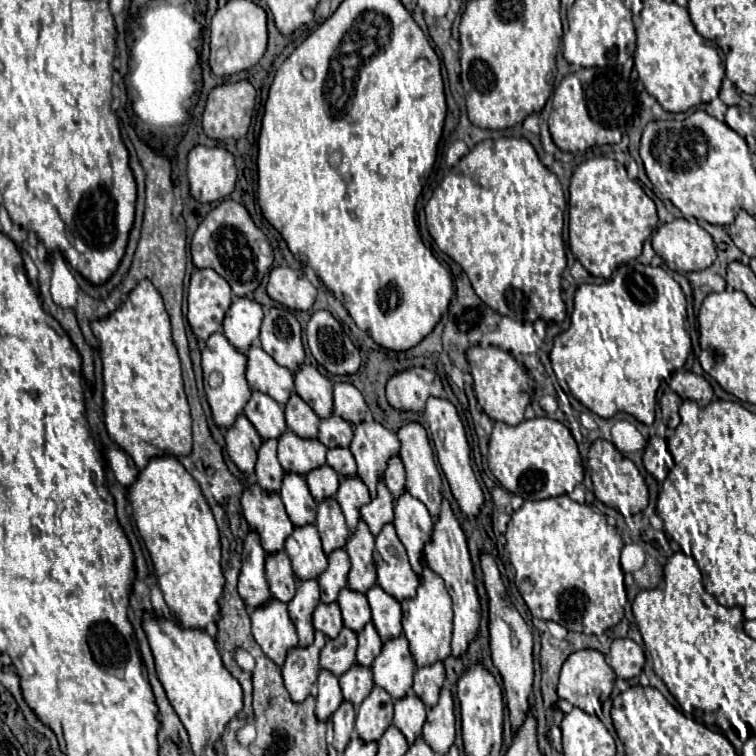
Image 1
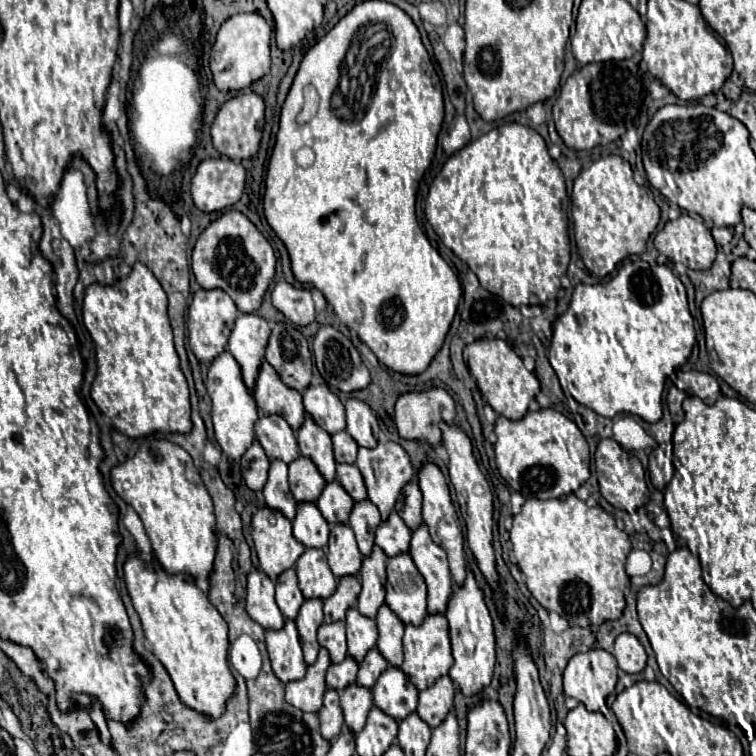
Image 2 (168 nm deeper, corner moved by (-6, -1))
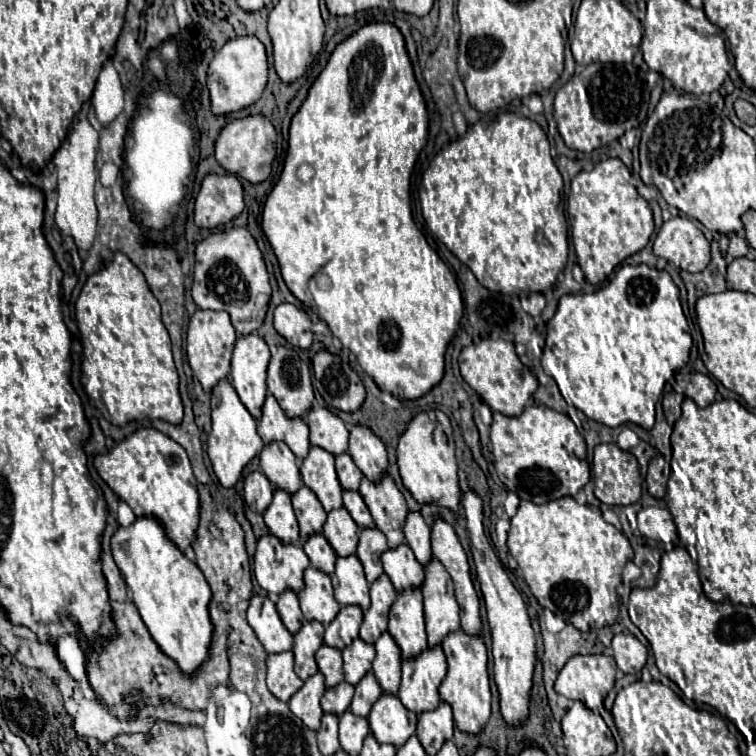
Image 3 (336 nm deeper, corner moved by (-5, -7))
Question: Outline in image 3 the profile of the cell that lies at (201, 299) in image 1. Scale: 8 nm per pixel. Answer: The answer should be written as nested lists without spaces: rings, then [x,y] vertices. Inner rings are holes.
[[[197,309],[191,315],[189,329],[187,329],[187,359],[205,391],[211,391],[221,379],[229,375],[229,363],[231,363],[231,351],[233,351],[235,339],[237,339],[237,333],[231,325],[227,311]]]

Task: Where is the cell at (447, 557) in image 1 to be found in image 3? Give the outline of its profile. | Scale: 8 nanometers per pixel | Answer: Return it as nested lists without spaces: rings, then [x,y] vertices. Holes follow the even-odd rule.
[[[453,631],[445,635],[441,641],[441,647],[447,657],[447,677],[443,679],[439,687],[439,695],[443,701],[447,701],[453,709],[455,725],[461,731],[467,733],[479,733],[481,727],[487,723],[491,709],[491,685],[489,685],[489,673],[487,673],[487,647],[483,643],[483,635],[467,635],[465,631]]]

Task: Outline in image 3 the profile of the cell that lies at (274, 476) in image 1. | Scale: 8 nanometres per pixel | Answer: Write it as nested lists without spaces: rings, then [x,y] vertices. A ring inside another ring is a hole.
[[[275,489],[273,501],[265,511],[265,525],[283,543],[299,543],[299,525],[291,507],[291,497],[285,489]]]

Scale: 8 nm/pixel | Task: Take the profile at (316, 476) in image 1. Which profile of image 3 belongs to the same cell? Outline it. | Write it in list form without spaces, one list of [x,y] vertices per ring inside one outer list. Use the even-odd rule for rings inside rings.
[[[345,507],[333,509],[327,513],[327,521],[323,525],[323,535],[337,551],[337,555],[353,555],[357,549],[357,531],[359,527],[353,523],[349,511]]]

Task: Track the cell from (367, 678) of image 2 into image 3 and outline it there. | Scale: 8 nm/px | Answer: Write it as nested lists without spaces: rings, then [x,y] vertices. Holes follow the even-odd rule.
[[[369,671],[361,681],[359,685],[355,685],[355,695],[353,695],[353,701],[351,701],[351,711],[355,715],[369,715],[373,703],[377,701],[377,695],[381,695],[383,689],[379,685],[379,681],[375,679],[373,671]]]

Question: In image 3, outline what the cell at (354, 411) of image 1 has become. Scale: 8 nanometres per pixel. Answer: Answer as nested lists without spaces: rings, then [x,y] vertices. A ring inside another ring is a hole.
[[[353,425],[347,451],[355,465],[369,475],[369,479],[379,479],[387,471],[387,451],[381,439],[365,425]]]

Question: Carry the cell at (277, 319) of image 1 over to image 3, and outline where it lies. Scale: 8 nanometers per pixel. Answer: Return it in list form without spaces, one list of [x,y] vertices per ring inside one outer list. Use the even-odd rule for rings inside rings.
[[[277,347],[267,369],[267,387],[289,417],[309,411],[313,403],[311,373],[297,347]]]

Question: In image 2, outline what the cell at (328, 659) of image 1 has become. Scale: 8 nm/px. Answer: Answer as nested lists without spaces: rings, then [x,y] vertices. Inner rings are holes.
[[[346,657],[342,663],[330,665],[330,669],[326,673],[326,687],[342,691],[342,689],[346,689],[346,685],[352,685],[356,681],[356,673],[358,673],[358,663],[354,659]]]

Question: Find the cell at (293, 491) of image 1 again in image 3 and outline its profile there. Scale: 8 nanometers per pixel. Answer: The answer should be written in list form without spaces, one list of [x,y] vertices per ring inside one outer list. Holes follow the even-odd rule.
[[[313,533],[303,543],[303,551],[307,553],[313,567],[317,567],[317,569],[321,569],[325,573],[333,573],[333,563],[337,559],[337,553],[329,545],[329,541],[323,537],[323,533]]]

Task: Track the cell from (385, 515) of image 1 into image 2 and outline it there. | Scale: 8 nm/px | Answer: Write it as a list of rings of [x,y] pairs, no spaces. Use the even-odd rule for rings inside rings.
[[[392,513],[388,521],[384,521],[376,529],[376,545],[388,555],[396,557],[398,553],[408,553],[410,549],[410,529],[406,523],[400,519],[398,513]]]

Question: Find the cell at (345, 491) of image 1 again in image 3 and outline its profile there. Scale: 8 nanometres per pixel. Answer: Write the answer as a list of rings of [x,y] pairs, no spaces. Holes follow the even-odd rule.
[[[365,527],[359,531],[357,557],[363,563],[369,583],[373,583],[373,579],[377,579],[377,575],[383,573],[381,551],[385,551],[385,549],[387,549],[387,541],[385,541],[385,535],[381,535],[381,529]]]

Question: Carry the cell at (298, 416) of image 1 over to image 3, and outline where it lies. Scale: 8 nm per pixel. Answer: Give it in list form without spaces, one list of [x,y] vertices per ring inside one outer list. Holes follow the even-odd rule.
[[[311,447],[307,457],[301,459],[303,483],[317,495],[325,511],[341,507],[341,483],[335,473],[333,455],[321,447]]]

